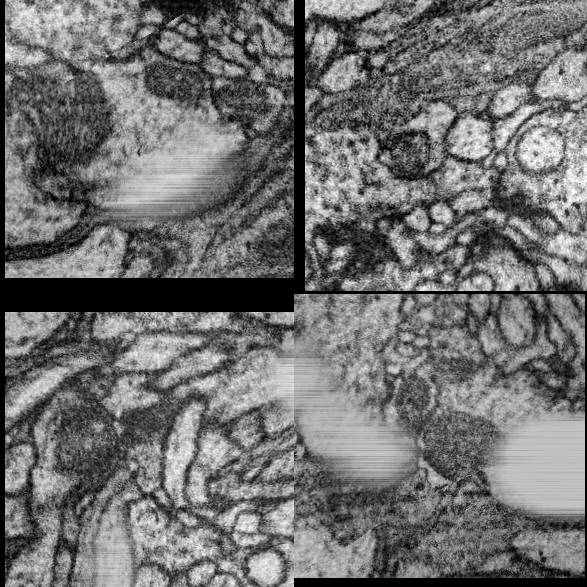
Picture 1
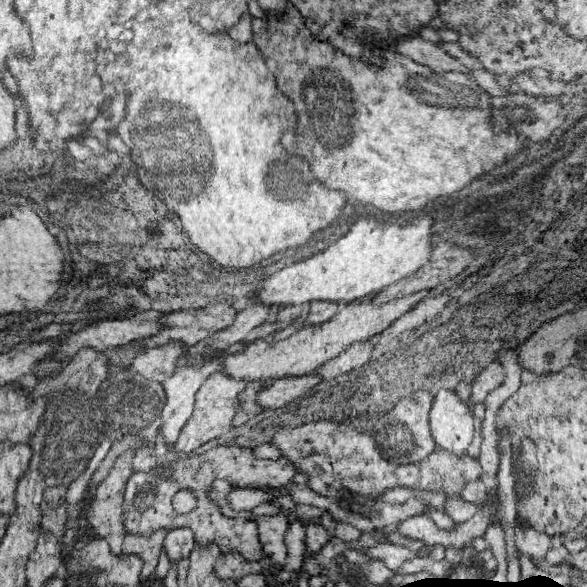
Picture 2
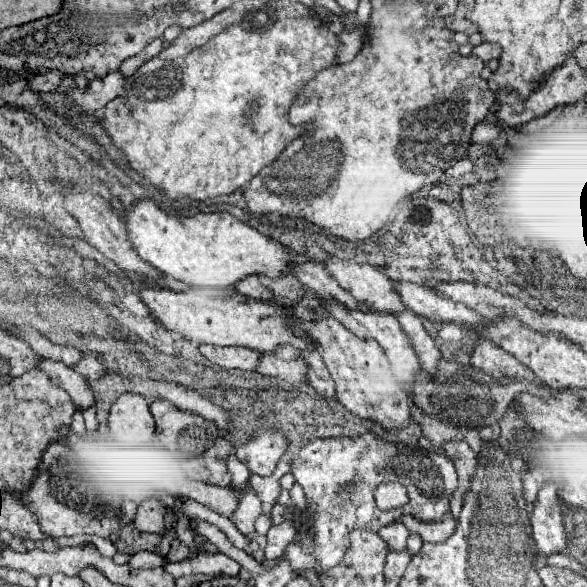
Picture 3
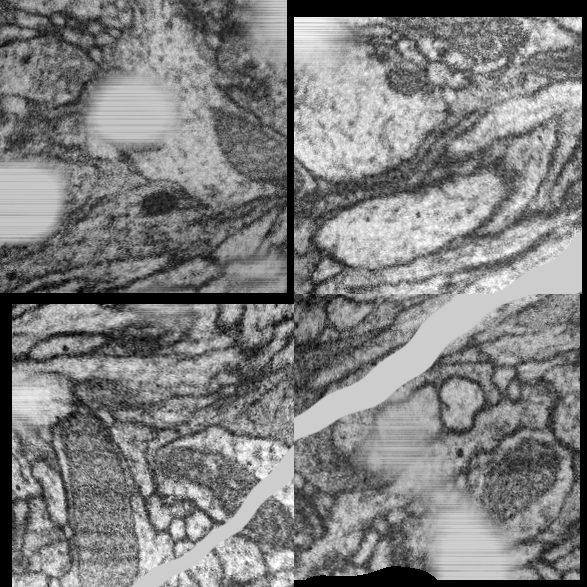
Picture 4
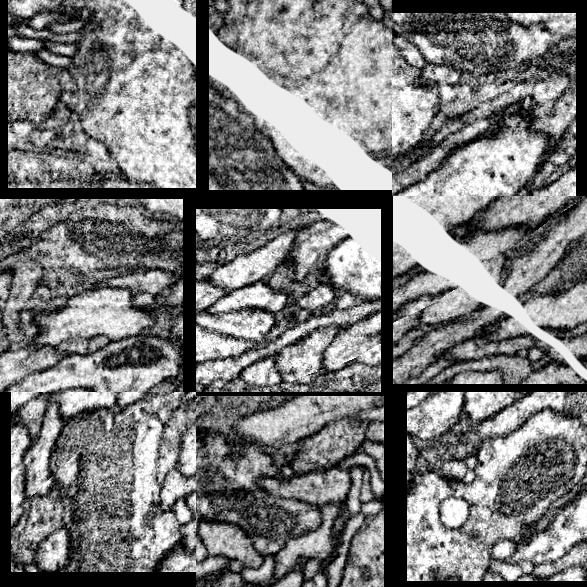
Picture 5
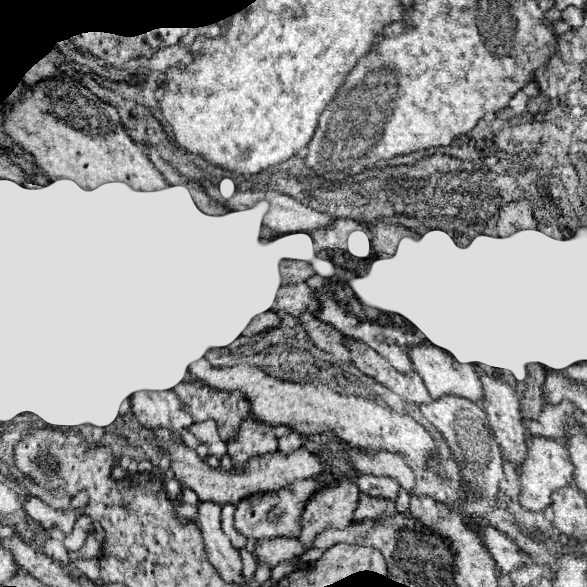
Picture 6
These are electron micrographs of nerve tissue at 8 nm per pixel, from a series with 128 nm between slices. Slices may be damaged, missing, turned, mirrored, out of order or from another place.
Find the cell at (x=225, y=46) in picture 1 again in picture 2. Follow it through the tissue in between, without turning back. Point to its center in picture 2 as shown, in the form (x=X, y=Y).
(x=535, y=85)

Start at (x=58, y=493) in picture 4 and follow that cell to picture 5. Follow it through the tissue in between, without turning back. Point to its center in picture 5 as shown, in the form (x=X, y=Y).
(x=38, y=461)

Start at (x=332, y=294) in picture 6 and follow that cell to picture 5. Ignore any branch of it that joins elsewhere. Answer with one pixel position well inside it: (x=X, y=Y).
(x=123, y=370)

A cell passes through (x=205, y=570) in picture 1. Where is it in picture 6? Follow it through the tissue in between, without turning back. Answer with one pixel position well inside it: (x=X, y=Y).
(x=384, y=487)

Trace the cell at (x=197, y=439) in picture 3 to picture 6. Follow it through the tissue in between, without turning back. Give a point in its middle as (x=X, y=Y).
(x=155, y=405)

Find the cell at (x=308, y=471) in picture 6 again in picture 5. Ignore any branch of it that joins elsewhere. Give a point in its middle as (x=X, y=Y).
(x=327, y=487)

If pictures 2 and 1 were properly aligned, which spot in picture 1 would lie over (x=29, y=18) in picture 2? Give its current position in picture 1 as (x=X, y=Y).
(x=308, y=318)

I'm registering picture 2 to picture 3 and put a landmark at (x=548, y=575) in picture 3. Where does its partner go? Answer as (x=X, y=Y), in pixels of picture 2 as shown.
(x=43, y=585)

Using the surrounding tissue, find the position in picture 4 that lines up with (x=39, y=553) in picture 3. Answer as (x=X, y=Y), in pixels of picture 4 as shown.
(x=558, y=547)

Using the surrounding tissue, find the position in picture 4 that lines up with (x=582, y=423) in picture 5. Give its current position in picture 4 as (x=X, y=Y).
(x=559, y=426)

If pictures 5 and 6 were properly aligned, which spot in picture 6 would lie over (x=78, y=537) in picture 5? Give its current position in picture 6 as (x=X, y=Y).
(x=502, y=550)

